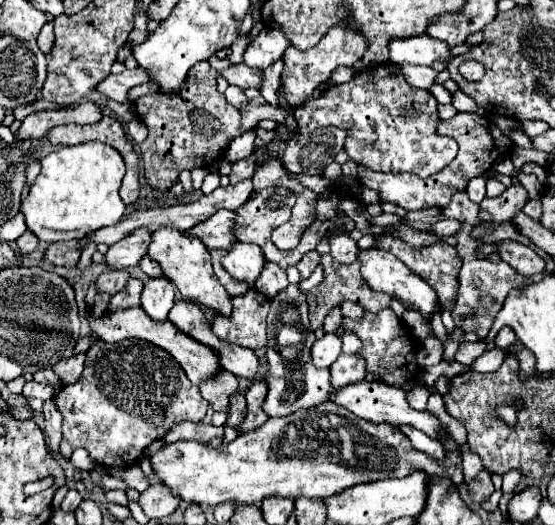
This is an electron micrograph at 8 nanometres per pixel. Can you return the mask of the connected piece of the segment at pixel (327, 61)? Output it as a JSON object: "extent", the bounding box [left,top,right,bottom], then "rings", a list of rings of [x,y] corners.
{"extent":[281,22,369,106],"rings":[[[339,22],[335,24],[323,38],[321,42],[315,46],[315,48],[309,48],[309,50],[299,50],[295,46],[289,46],[283,60],[285,60],[285,70],[283,70],[283,84],[281,84],[281,90],[285,92],[287,100],[293,104],[293,106],[301,106],[303,102],[307,102],[311,96],[313,96],[313,90],[327,82],[331,78],[331,72],[337,68],[337,66],[355,66],[361,62],[363,58],[363,52],[369,48],[365,36],[361,32],[357,32],[355,28]]]}

